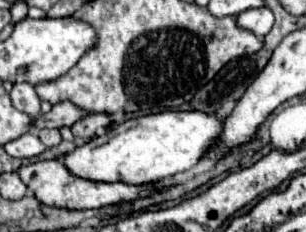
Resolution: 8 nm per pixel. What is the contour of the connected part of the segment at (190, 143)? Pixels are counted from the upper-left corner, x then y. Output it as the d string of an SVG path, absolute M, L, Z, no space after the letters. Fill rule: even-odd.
M159 112L113 126L105 136L77 146L65 156L65 166L73 176L91 182L157 182L177 172L193 168L205 150L219 138L223 122L215 114L203 112Z

